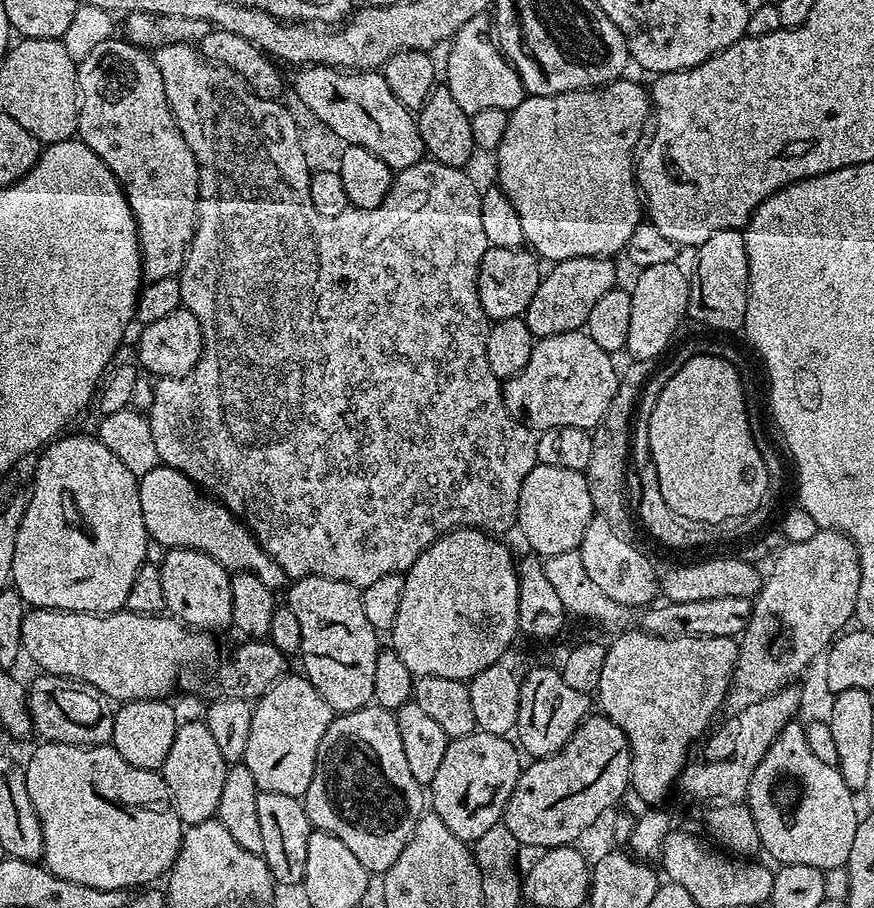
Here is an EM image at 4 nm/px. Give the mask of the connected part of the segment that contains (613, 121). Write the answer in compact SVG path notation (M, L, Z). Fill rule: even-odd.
M628 79L614 80L611 84L603 84L601 88L584 88L581 92L563 92L553 96L525 95L523 102L508 114L506 134L494 153L496 176L500 179L497 180L498 186L504 191L506 198L510 198L514 210L518 210L525 245L535 252L541 261L555 262L557 260L569 260L570 258L586 258L587 256L615 257L615 252L623 253L627 249L630 236L642 223L642 197L640 195L640 185L636 182L634 157L641 147L640 135L643 134L644 127L646 127L646 132L650 124L650 117L653 115L652 97L645 85L643 88L638 81Z

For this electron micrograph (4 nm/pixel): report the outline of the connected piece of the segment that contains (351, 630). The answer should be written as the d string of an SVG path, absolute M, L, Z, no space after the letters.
M307 576L291 581L287 592L286 607L294 610L302 630L298 660L304 663L303 675L322 694L333 713L367 708L373 703L374 670L382 644L376 641L378 632L366 618L361 589L338 578Z

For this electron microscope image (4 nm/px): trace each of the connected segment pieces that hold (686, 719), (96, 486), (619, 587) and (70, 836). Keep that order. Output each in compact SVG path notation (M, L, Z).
M643 630L624 632L613 644L607 645L606 662L602 666L602 682L598 689L599 711L624 731L632 751L631 791L648 806L656 806L660 799L679 781L689 763L688 751L692 743L708 728L716 711L724 704L728 688L733 687L736 675L738 644L731 636L679 636L662 639Z
M61 435L39 453L40 461L36 464L36 473L32 476L32 488L28 492L26 514L22 514L22 522L18 526L18 542L14 542L14 566L12 567L11 587L23 598L25 605L32 608L59 608L61 612L118 612L127 605L130 586L134 586L134 578L138 570L149 559L148 544L150 537L142 522L142 502L138 478L126 465L112 453L95 435L68 436Z
M593 514L590 526L586 526L586 534L582 534L579 554L591 578L617 606L624 604L628 608L639 609L648 606L658 596L658 572L656 568L632 545L631 539L625 538L613 530L606 518Z
M47 742L39 745L32 752L28 764L24 768L26 774L26 790L30 790L30 802L34 802L34 810L40 819L42 826L42 842L44 843L44 854L42 857L43 867L49 872L53 872L58 878L66 878L66 882L78 882L82 886L94 886L102 890L129 890L128 888L139 889L141 886L148 886L151 880L156 880L165 875L171 869L172 863L176 860L176 855L180 849L180 843L184 837L185 825L180 823L176 807L172 805L170 790L166 786L163 775L159 771L151 772L142 770L138 766L130 766L122 754L118 754L111 746L101 746L98 748L83 748L73 744L50 744Z

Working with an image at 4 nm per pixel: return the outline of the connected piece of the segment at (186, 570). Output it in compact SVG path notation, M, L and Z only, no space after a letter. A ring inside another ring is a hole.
M169 548L158 560L162 578L162 598L167 615L193 630L209 634L220 634L232 622L230 610L230 586L232 576L210 554L192 552L188 548Z

